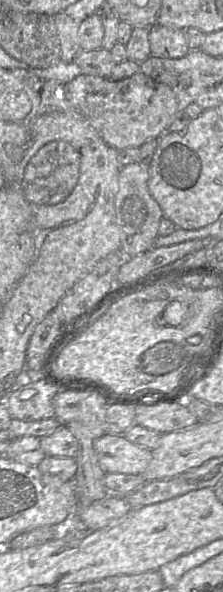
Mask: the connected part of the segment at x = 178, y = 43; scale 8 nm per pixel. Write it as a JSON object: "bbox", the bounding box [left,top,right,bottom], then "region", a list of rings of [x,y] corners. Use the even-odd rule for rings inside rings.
{"bbox":[149,25,190,58],"region":[[[154,25],[149,28],[149,43],[151,56],[159,58],[182,58],[190,51],[186,31],[176,27]]]}

